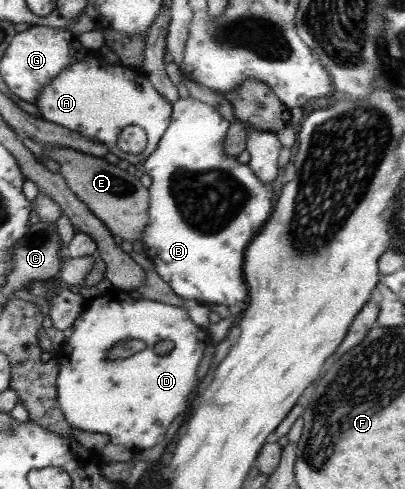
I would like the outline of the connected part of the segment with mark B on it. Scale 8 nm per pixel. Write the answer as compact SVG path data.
M180 98L176 104L172 105L173 112L170 116L169 125L167 126L164 136L158 143L158 148L152 151L152 154L144 161L144 171L151 176L152 184L149 187L149 217L146 228L143 230L144 252L154 263L154 270L162 277L162 280L170 286L176 295L182 300L191 299L201 302L212 302L215 305L223 306L227 309L237 302L247 301L249 297L248 285L245 281L243 266L246 246L250 244L252 238L263 227L263 224L271 218L274 206L272 199L275 197L271 190L270 182L263 184L261 180L252 172L252 169L246 163L237 161L237 157L230 156L224 150L224 139L229 129L229 122L220 116L219 112L213 106L204 104L194 98Z

